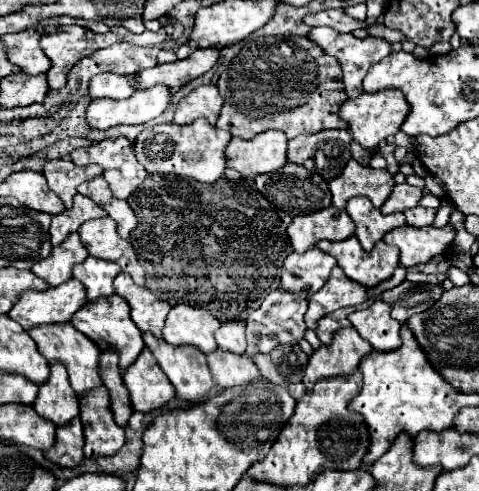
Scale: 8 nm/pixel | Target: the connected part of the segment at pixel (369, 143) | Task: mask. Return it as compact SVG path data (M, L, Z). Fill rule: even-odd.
M388 88L388 90L378 90L376 94L364 92L364 94L360 94L360 98L346 100L340 108L340 118L344 118L350 124L350 132L356 142L360 142L368 150L376 150L380 146L380 142L392 138L400 130L404 118L408 116L408 110L410 110L410 106L408 106L404 94L400 94L400 90Z

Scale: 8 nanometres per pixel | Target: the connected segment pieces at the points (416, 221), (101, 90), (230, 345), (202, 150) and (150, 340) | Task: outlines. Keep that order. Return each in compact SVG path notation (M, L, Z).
M414 206L414 208L408 208L408 210L404 212L406 222L408 222L410 226L416 226L416 228L420 228L420 226L430 226L430 224L434 222L434 214L436 214L436 210L424 208L424 206Z
M98 74L92 78L90 88L88 88L88 98L98 100L98 98L128 98L134 94L136 88L132 88L134 76L122 76L122 74Z
M226 322L216 332L214 338L222 350L244 354L246 350L246 338L244 338L244 324L242 322Z
M198 118L192 124L156 124L148 126L134 142L134 152L140 164L148 170L148 174L178 174L186 178L194 178L200 182L216 182L222 178L226 170L226 144L232 134L212 126L208 120Z
M144 332L142 338L168 380L174 384L176 396L182 400L200 400L208 394L214 382L202 350L196 350L196 346L172 346L148 332Z

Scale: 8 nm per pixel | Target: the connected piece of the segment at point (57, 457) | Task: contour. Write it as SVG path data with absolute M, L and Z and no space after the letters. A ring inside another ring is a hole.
M72 418L72 422L68 422L68 426L56 428L56 442L54 442L52 450L44 450L44 456L60 466L74 468L84 458L82 448L84 448L82 422L80 422L80 418Z

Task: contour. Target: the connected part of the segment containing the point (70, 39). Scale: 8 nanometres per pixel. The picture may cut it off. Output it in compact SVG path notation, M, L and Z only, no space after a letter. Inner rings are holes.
M46 24L46 26L44 26L44 32L42 32L42 36L40 36L40 46L42 46L44 54L52 60L52 68L46 72L46 80L48 80L50 90L60 90L60 88L64 88L66 76L68 76L70 68L72 68L78 60L90 56L92 52L96 52L96 50L100 50L100 48L112 46L112 44L116 44L116 42L132 42L132 44L138 44L138 42L140 42L140 36L138 36L138 34L132 34L132 32L128 32L128 30L124 30L122 26L110 28L110 30L104 32L104 34L96 34L96 32L92 32L92 30L88 30L88 28L82 28L82 26Z

